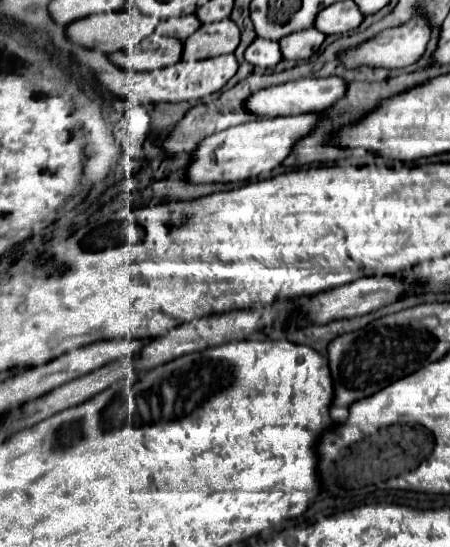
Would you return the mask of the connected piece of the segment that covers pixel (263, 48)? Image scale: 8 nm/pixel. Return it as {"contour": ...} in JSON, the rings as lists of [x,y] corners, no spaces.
{"contour":[[[255,38],[253,44],[245,50],[245,60],[259,68],[275,68],[283,60],[283,56],[277,42]]]}

